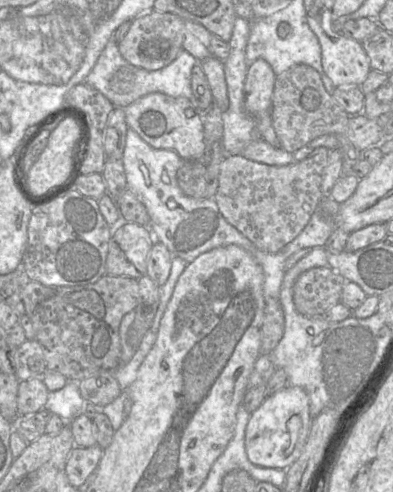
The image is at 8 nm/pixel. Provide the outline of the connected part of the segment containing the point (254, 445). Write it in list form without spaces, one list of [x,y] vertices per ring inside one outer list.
[[[287,386],[267,396],[250,415],[245,431],[245,449],[249,461],[260,467],[286,470],[300,456],[311,428],[309,397],[297,386]]]

